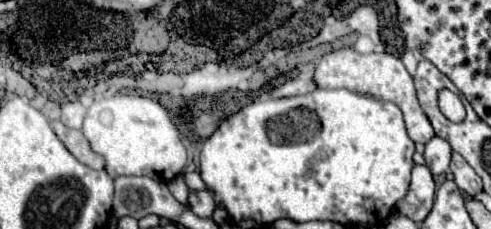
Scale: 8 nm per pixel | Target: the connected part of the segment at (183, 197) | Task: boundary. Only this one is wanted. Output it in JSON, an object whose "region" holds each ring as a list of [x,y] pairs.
{"region":[[[175,177],[171,183],[167,183],[169,185],[169,191],[171,191],[171,195],[179,201],[179,203],[183,203],[187,209],[191,207],[189,205],[189,195],[193,193],[191,189],[187,189],[187,185],[185,185],[185,181],[183,181],[183,177]]]}

